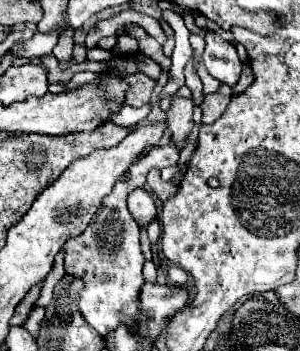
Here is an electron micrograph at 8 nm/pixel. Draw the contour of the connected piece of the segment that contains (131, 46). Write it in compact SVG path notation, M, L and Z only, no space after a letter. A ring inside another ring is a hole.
M121 35L118 38L117 45L112 49L113 52L133 53L138 50L137 40L129 35Z

